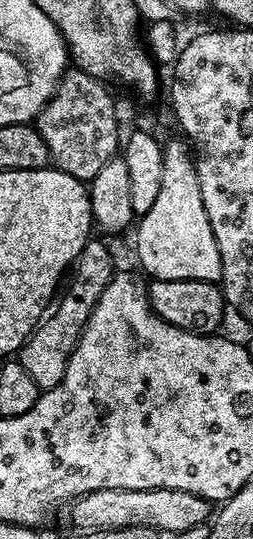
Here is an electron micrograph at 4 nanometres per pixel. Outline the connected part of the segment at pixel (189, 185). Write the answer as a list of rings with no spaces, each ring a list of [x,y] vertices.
[[[185,139],[182,140],[165,141],[160,170],[160,194],[156,194],[152,210],[148,210],[148,214],[140,217],[136,224],[138,260],[142,263],[141,271],[156,280],[218,282],[222,279],[220,250],[216,250],[216,238],[204,210],[204,198],[200,198],[198,166],[191,145]]]

